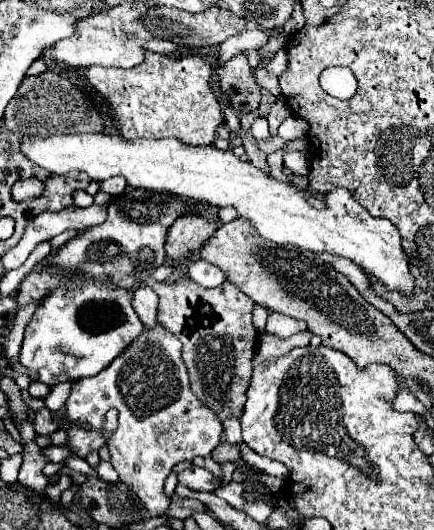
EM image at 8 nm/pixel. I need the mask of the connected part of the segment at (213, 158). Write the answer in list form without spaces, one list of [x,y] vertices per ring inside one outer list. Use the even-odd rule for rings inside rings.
[[[47,135],[47,137],[25,137],[21,143],[21,151],[25,157],[29,157],[33,163],[41,165],[43,169],[49,169],[51,173],[65,175],[69,171],[85,171],[93,181],[103,181],[113,175],[123,175],[131,187],[139,189],[149,189],[149,191],[159,191],[159,193],[169,193],[177,197],[187,197],[195,199],[201,203],[211,203],[217,207],[233,205],[239,211],[239,217],[251,219],[255,229],[259,231],[261,237],[265,237],[271,243],[277,245],[295,245],[301,249],[309,251],[327,251],[331,255],[347,257],[355,261],[363,271],[367,271],[369,277],[377,277],[383,281],[387,289],[401,289],[403,295],[411,295],[413,291],[413,277],[409,273],[409,261],[407,255],[401,249],[399,243],[399,231],[389,219],[379,219],[371,217],[347,189],[333,189],[327,193],[327,209],[315,209],[309,205],[307,197],[309,193],[299,191],[295,187],[289,187],[281,181],[275,181],[273,177],[265,177],[263,171],[253,167],[247,161],[241,161],[239,157],[233,155],[231,149],[221,151],[217,147],[193,147],[185,145],[179,139],[123,139],[123,137],[113,137],[113,135]]]

